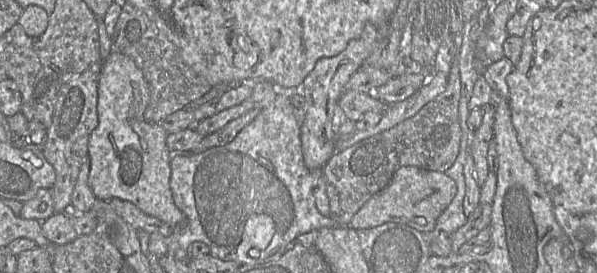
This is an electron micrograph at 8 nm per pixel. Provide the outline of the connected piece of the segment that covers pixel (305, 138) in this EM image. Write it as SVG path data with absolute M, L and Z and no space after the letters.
M367 22L358 38L352 39L338 55L319 59L302 82L301 89L306 102L306 112L301 125L301 147L304 163L309 170L322 171L335 154L336 132L333 128L335 107L345 92L345 86L351 76L361 67L380 40L380 29Z

